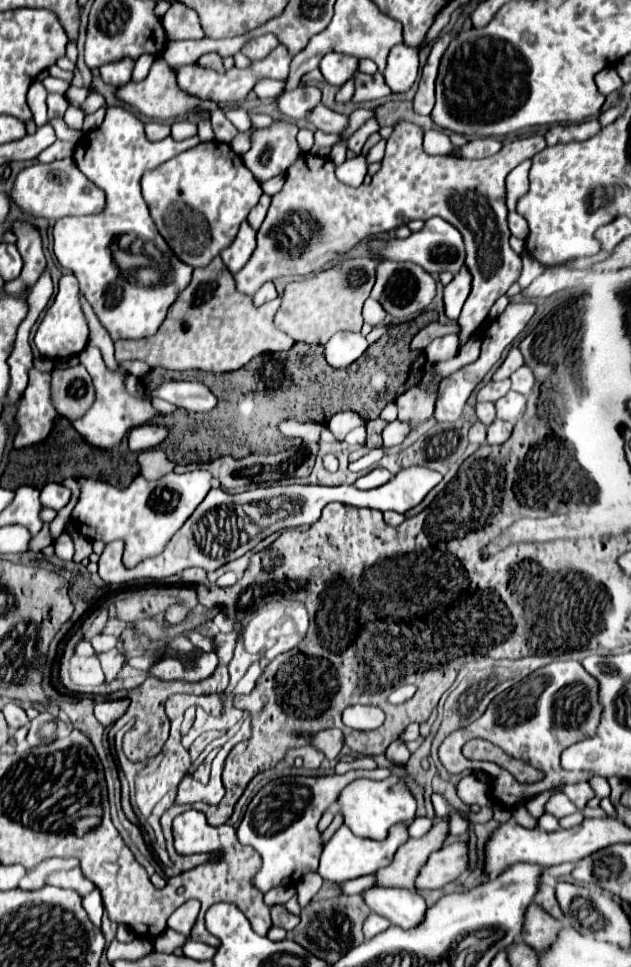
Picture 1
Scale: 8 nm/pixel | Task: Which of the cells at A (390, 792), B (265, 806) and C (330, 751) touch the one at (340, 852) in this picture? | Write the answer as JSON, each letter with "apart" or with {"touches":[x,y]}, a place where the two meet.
{"A":{"touches":[372,838]},"B":{"touches":[319,857]},"C":"apart"}

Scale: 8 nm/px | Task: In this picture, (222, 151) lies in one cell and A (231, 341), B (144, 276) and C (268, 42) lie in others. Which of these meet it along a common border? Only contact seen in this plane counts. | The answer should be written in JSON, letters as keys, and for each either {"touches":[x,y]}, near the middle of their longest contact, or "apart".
{"A":{"touches":[206,265]},"B":{"touches":[151,215]},"C":"apart"}

